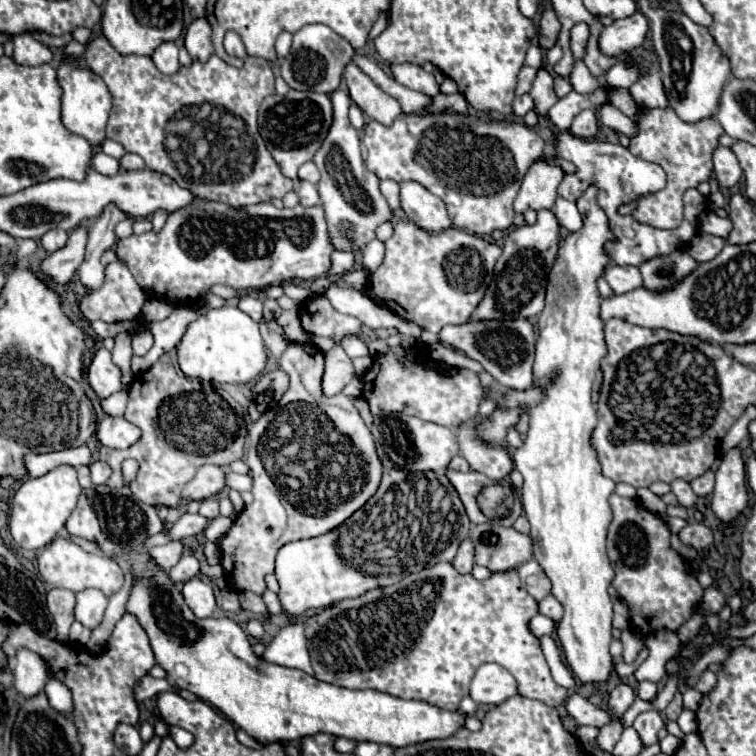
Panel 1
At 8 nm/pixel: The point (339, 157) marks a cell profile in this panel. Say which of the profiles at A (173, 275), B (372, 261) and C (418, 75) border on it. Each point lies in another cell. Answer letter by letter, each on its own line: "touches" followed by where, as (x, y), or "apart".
A: touches (327, 226)
B: touches (366, 244)
C: apart

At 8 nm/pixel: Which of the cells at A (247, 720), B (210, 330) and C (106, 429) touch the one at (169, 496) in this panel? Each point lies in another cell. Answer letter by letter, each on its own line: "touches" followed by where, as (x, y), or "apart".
A: touches (140, 499)
B: touches (192, 377)
C: touches (129, 445)

